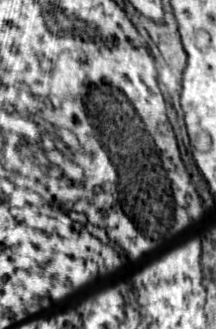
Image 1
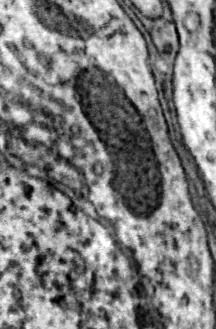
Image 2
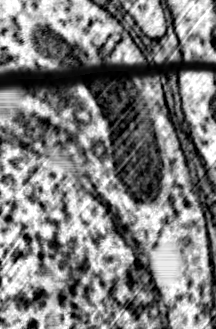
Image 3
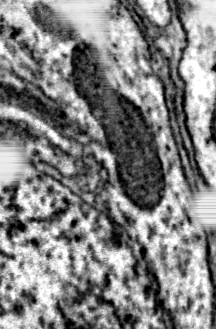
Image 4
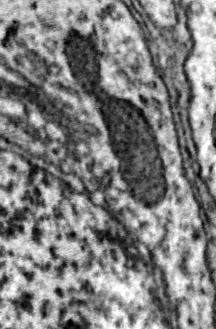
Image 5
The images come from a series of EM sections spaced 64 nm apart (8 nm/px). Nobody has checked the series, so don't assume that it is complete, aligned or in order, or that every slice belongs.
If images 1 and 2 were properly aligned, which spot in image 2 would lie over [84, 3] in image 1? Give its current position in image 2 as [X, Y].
[82, 0]

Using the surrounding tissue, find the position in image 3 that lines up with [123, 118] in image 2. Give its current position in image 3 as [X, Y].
[122, 95]

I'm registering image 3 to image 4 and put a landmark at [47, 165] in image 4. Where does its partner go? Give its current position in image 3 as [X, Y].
[46, 144]

